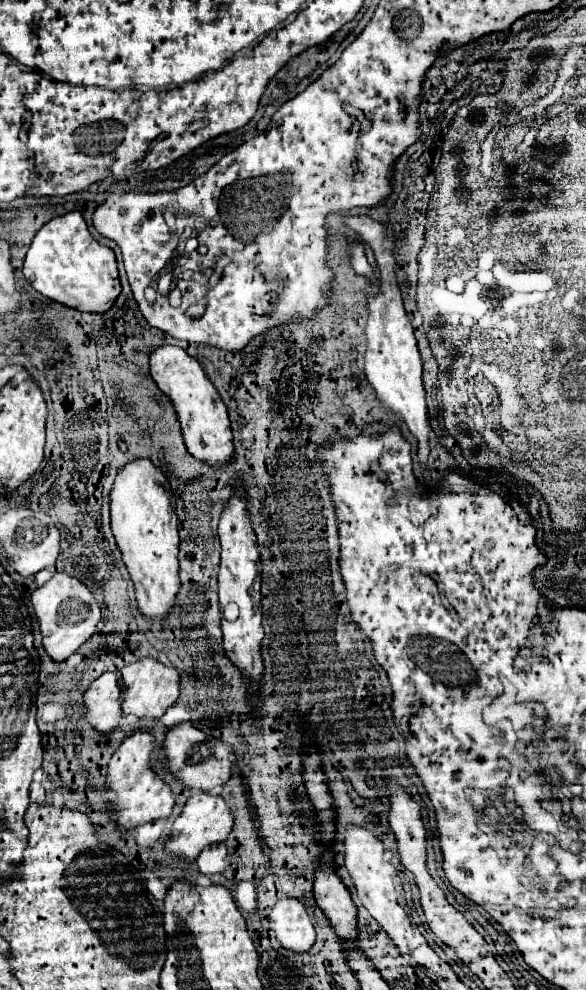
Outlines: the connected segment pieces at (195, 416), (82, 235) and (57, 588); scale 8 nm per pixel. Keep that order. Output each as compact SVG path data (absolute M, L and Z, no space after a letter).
M162 346L154 350L150 356L150 374L156 386L162 390L162 394L166 394L174 404L188 452L196 460L206 462L210 466L228 464L234 458L234 438L228 412L220 394L206 378L202 366L194 358L190 358L182 348Z
M80 212L58 216L40 228L26 254L22 272L36 292L80 312L104 314L120 294L116 256L90 236Z
M56 572L44 586L34 590L30 602L40 624L42 646L54 662L64 662L74 654L94 634L96 624L100 622L100 608L96 606L90 588L64 572Z

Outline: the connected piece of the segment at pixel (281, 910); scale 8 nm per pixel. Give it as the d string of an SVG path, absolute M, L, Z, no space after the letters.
M294 898L280 900L270 912L270 928L282 948L290 952L308 952L314 944L314 926L302 902Z

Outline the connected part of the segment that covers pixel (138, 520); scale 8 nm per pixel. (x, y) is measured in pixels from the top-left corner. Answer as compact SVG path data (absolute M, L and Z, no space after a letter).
M134 460L124 466L110 494L112 534L116 538L122 562L126 564L136 588L136 604L144 618L162 622L172 610L180 590L178 578L178 520L174 514L170 484L150 460Z

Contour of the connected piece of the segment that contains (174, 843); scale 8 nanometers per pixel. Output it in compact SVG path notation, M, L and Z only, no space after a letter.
M196 792L188 798L182 814L176 818L176 822L172 826L172 832L170 832L168 840L164 842L164 848L166 848L168 854L180 856L180 858L192 862L200 856L200 852L204 848L224 842L228 838L230 830L232 830L232 824L234 824L234 820L232 820L230 808L220 796L206 794L206 792Z

